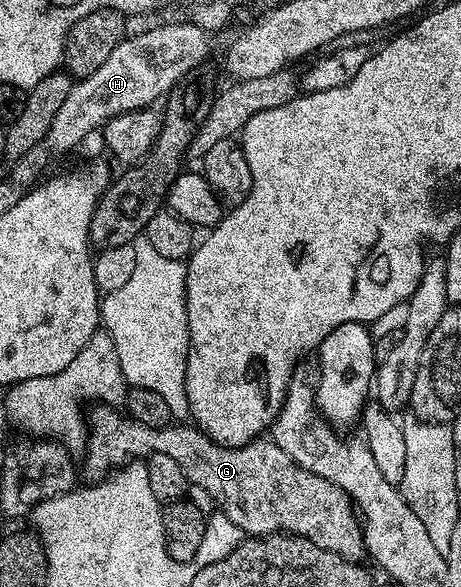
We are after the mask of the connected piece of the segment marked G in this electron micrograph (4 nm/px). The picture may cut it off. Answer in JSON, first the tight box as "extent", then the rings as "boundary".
{"extent":[83,405,366,561],"boundary":[[[97,405],[94,408],[94,411],[90,410],[87,415],[87,446],[83,451],[85,471],[90,475],[90,480],[100,480],[130,461],[141,461],[155,453],[167,453],[167,457],[179,461],[190,484],[196,490],[198,487],[199,490],[206,491],[221,506],[218,507],[220,514],[231,517],[238,532],[249,537],[278,533],[302,535],[304,539],[323,549],[331,549],[331,553],[339,553],[339,557],[344,559],[361,561],[366,558],[365,535],[361,532],[361,521],[353,502],[349,500],[349,494],[331,481],[303,469],[291,457],[287,457],[287,453],[283,453],[283,449],[279,449],[279,445],[275,445],[272,438],[258,437],[242,447],[225,447],[198,431],[193,425],[148,427],[116,406]]]}

